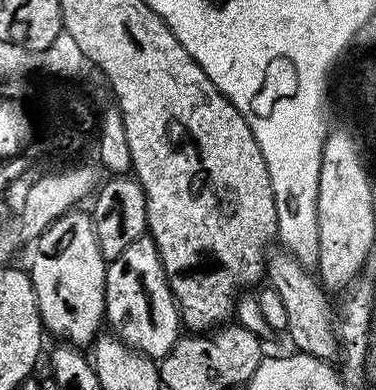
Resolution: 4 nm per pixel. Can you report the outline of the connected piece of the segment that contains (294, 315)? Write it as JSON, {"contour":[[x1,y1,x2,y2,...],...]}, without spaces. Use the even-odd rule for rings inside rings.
{"contour":[[287,251,273,252,266,261,266,281,278,293,286,307,286,337,301,353,331,362,338,353,338,338,333,314,328,313,328,297,324,286,305,266,299,265],[311,273,312,277,310,274],[328,296,328,297,327,297]]}

